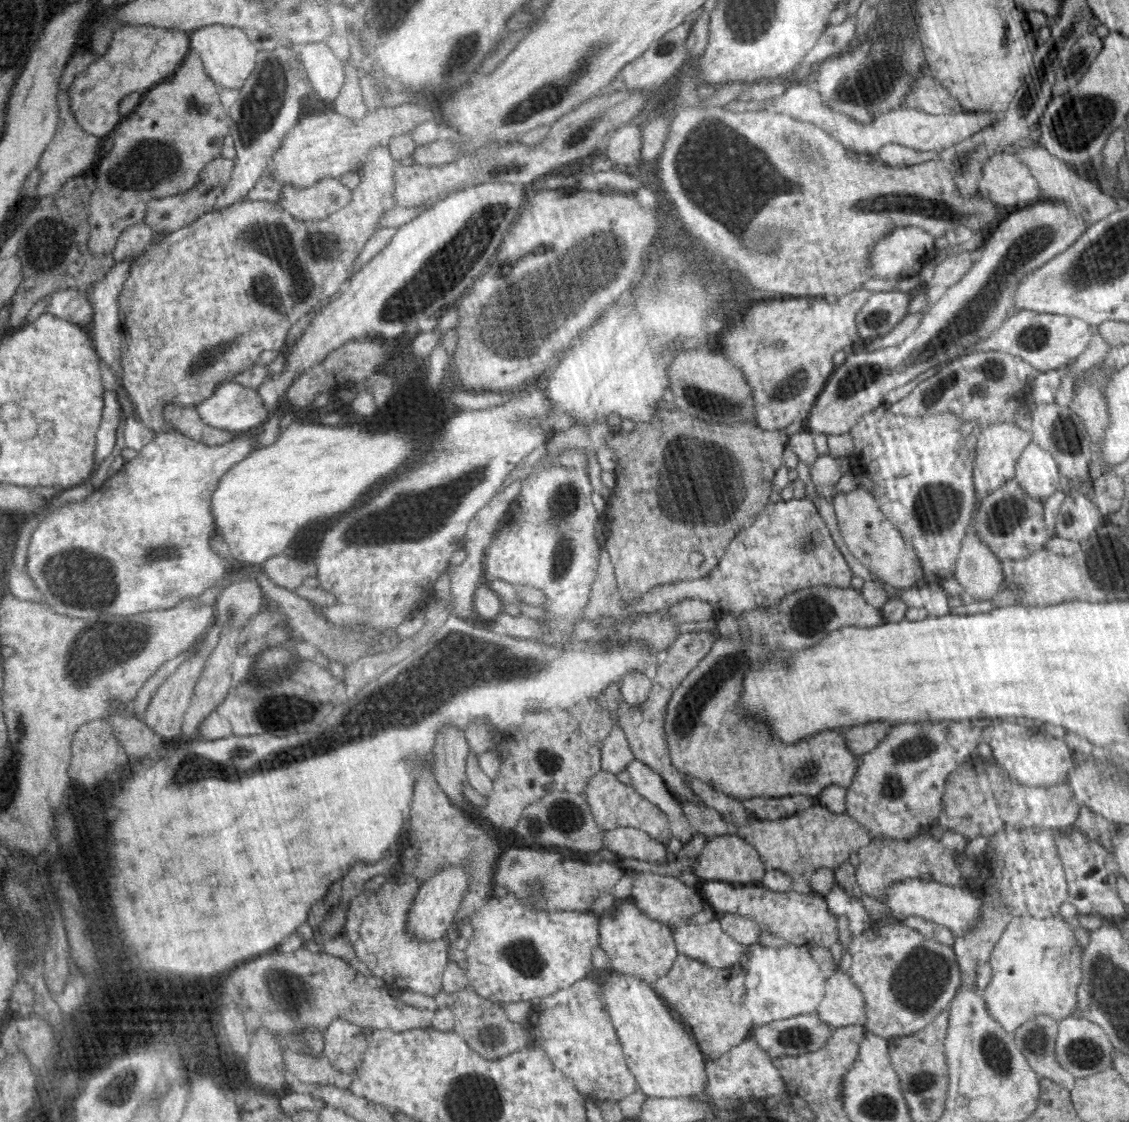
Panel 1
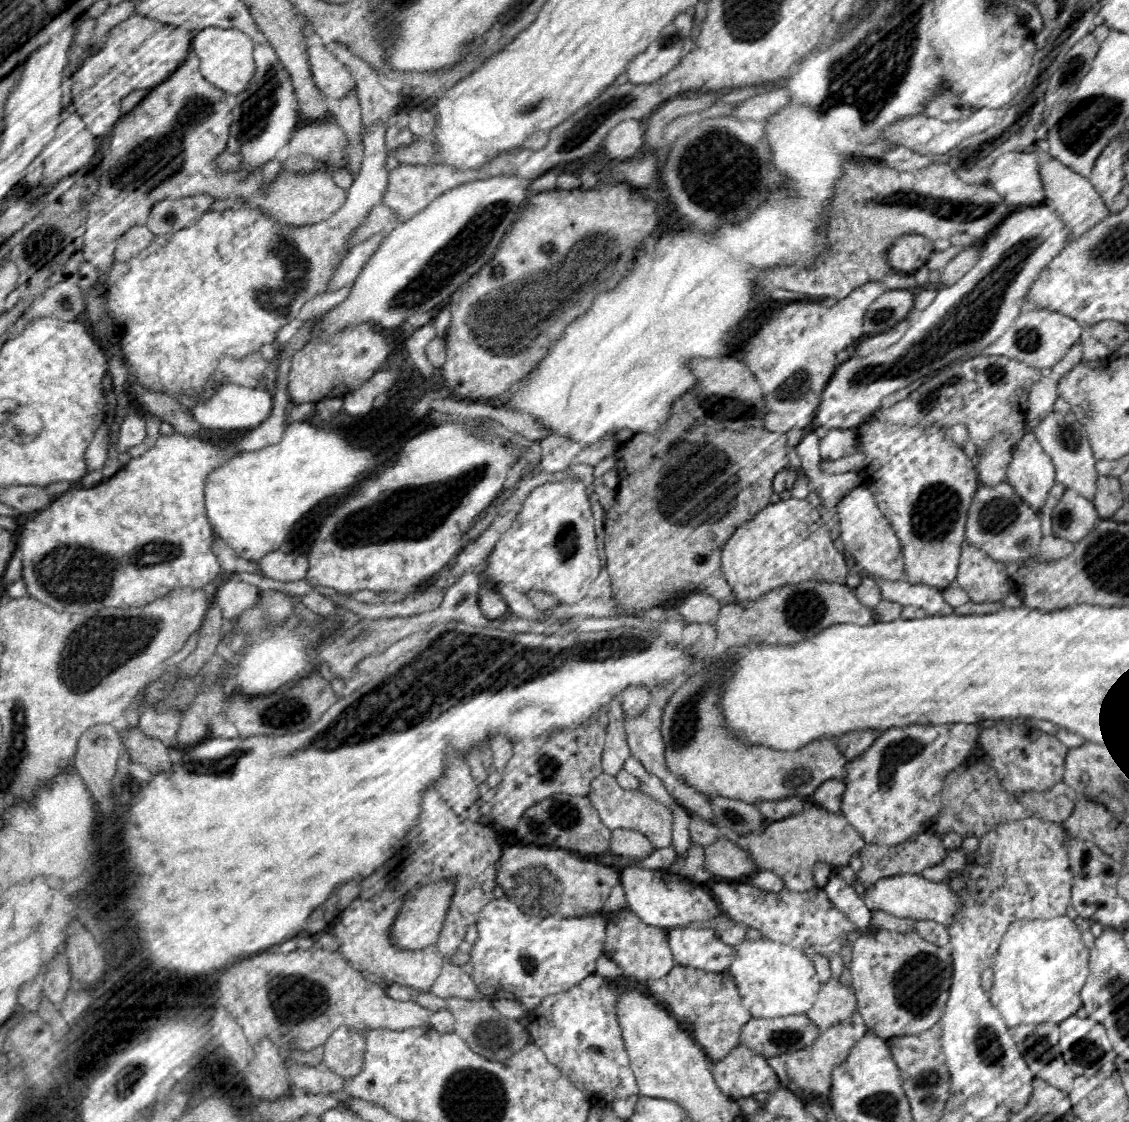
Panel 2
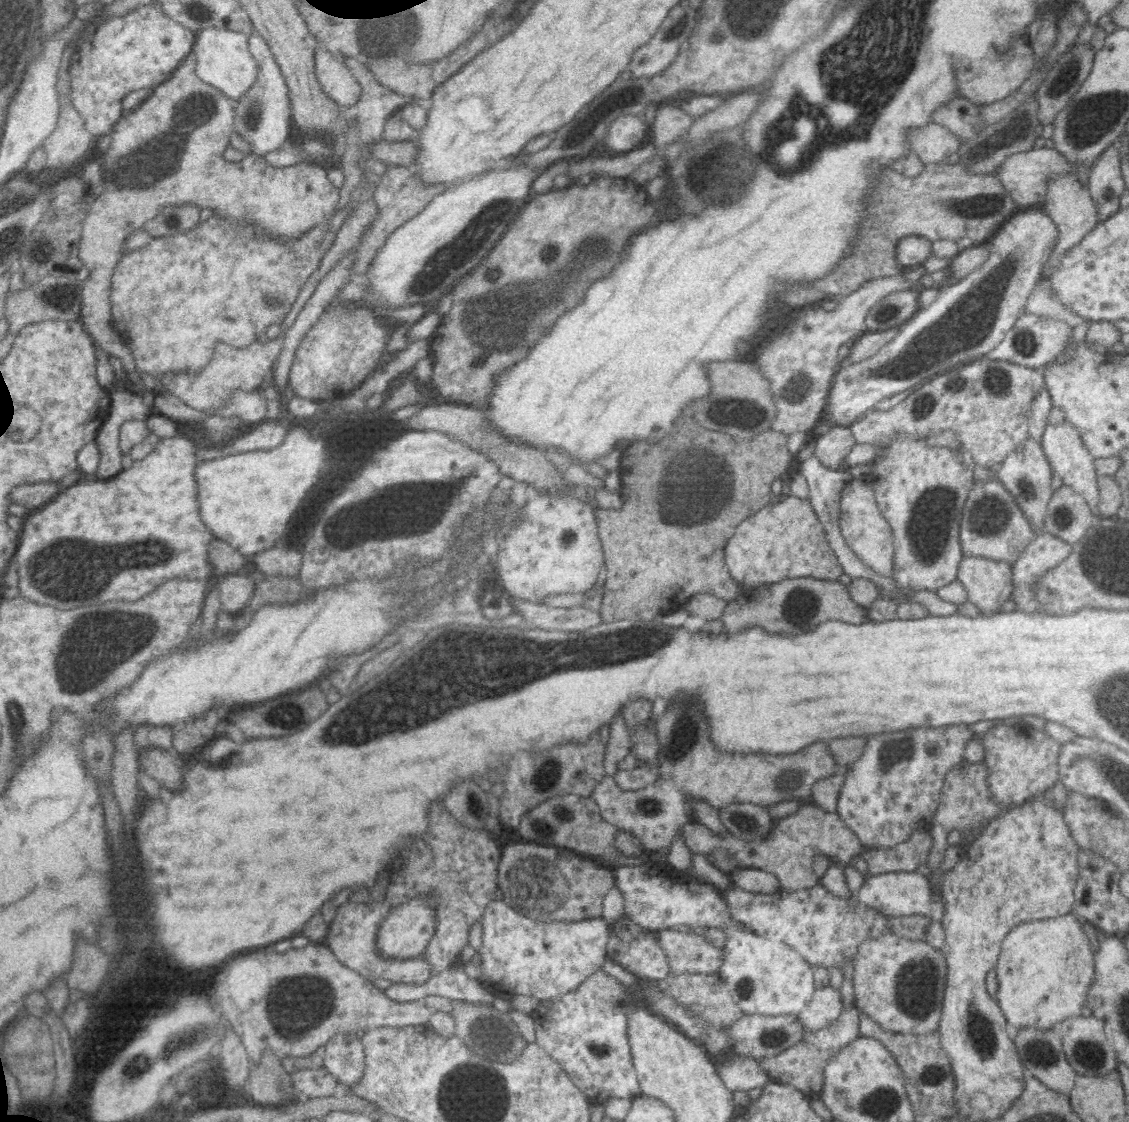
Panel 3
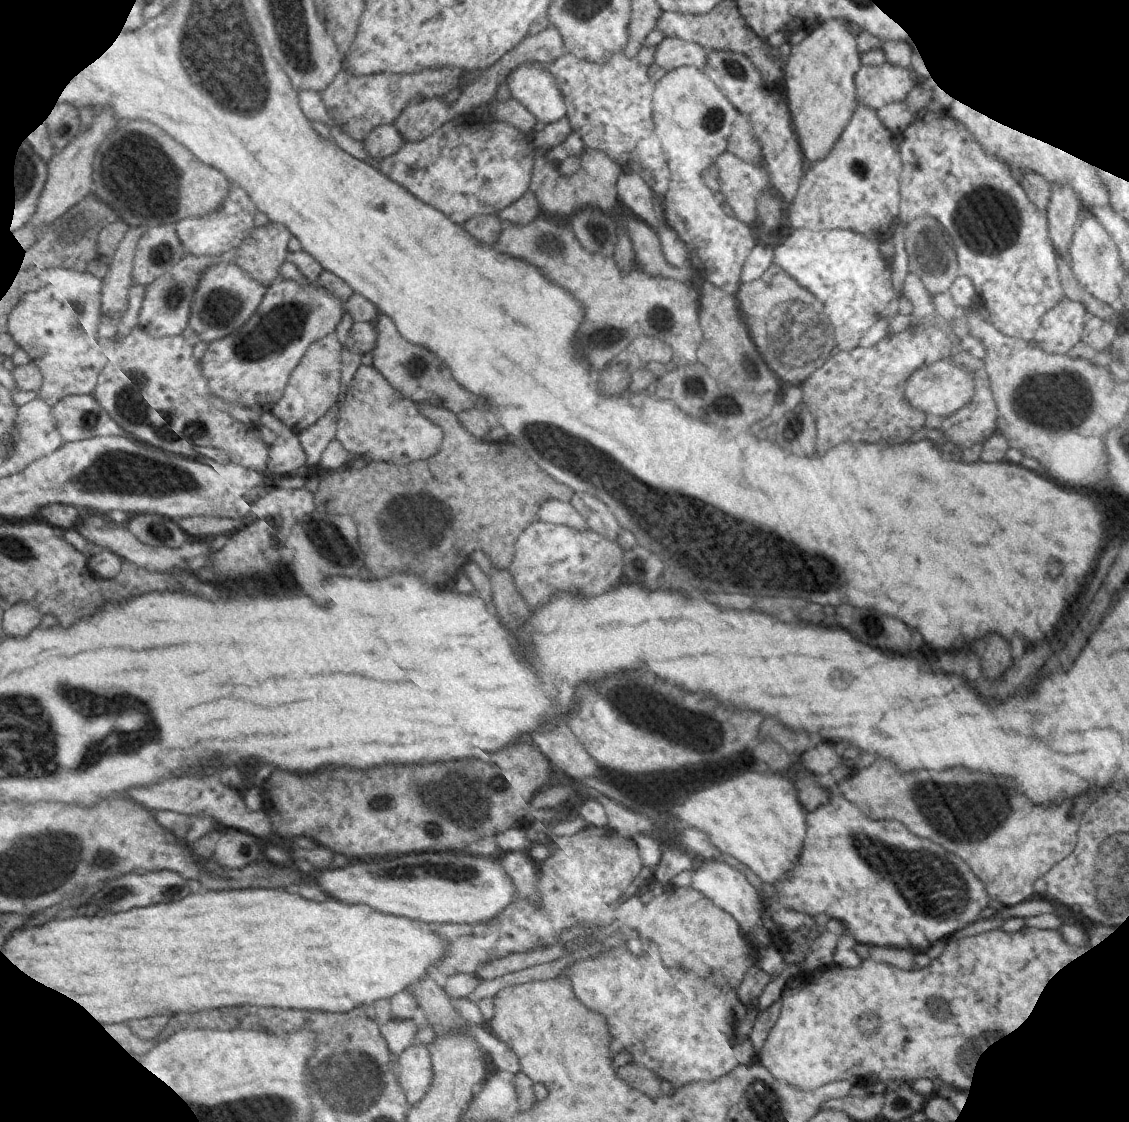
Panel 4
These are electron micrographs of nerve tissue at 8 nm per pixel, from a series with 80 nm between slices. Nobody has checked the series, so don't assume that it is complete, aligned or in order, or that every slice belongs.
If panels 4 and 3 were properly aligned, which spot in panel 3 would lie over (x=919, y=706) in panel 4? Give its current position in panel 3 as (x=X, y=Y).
(x=196, y=691)

